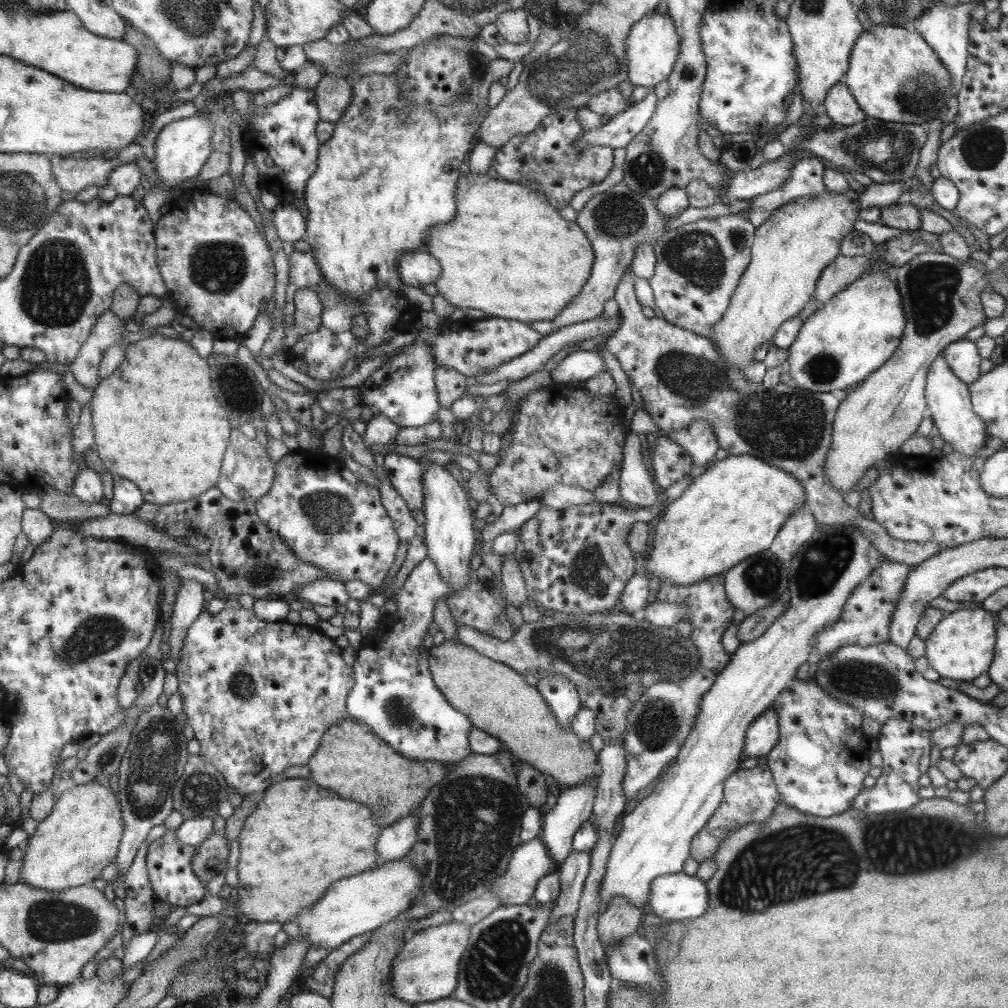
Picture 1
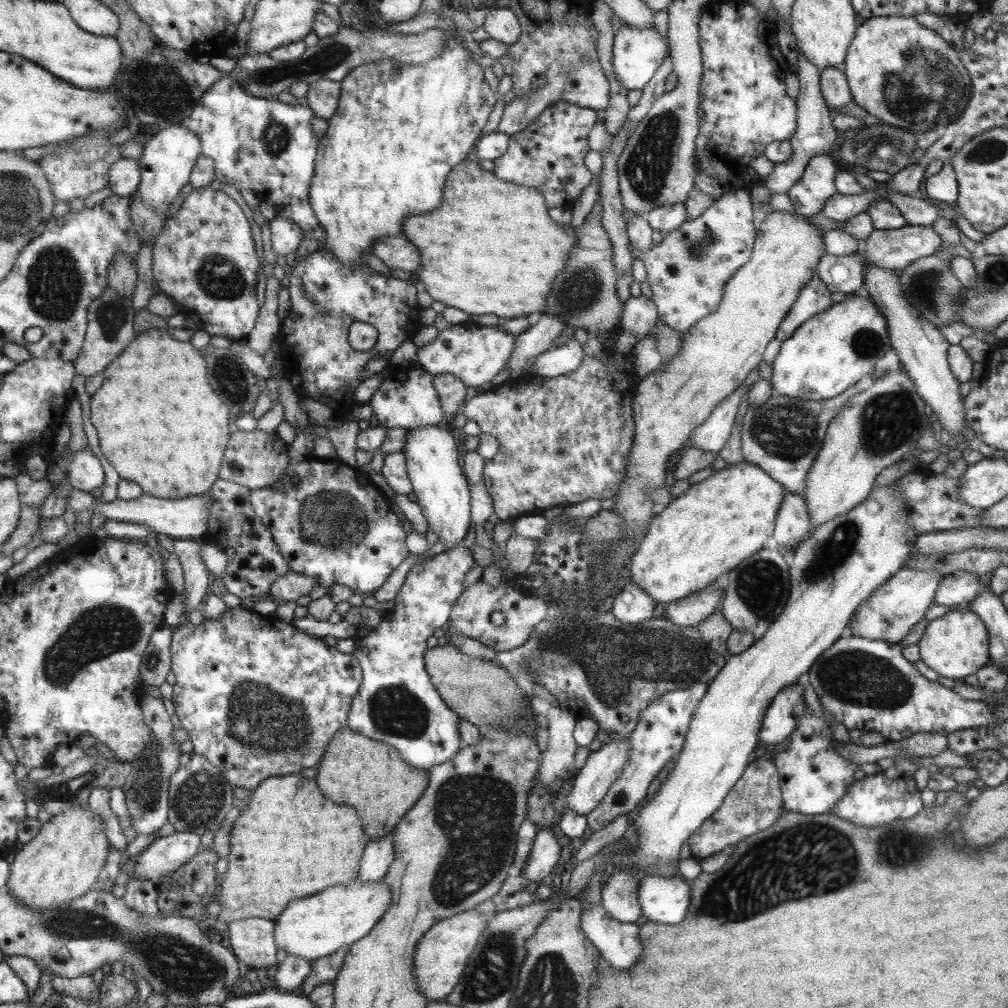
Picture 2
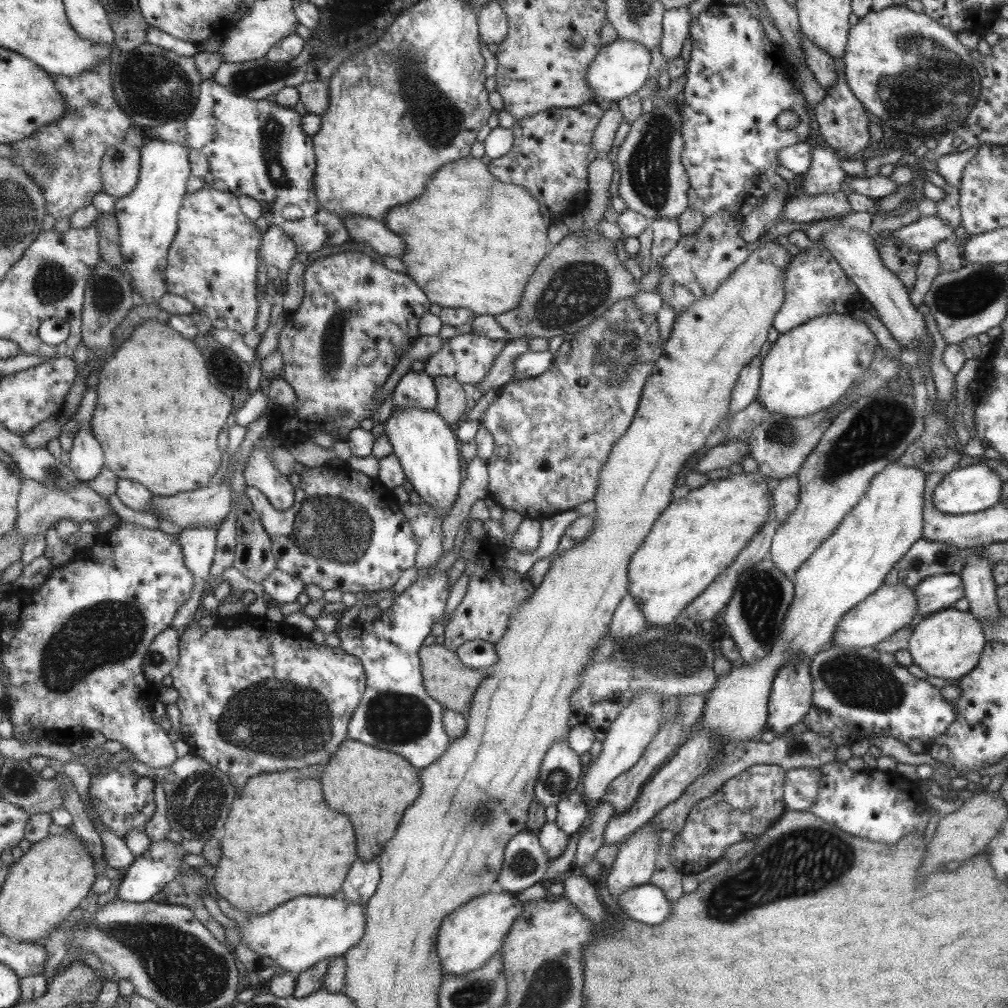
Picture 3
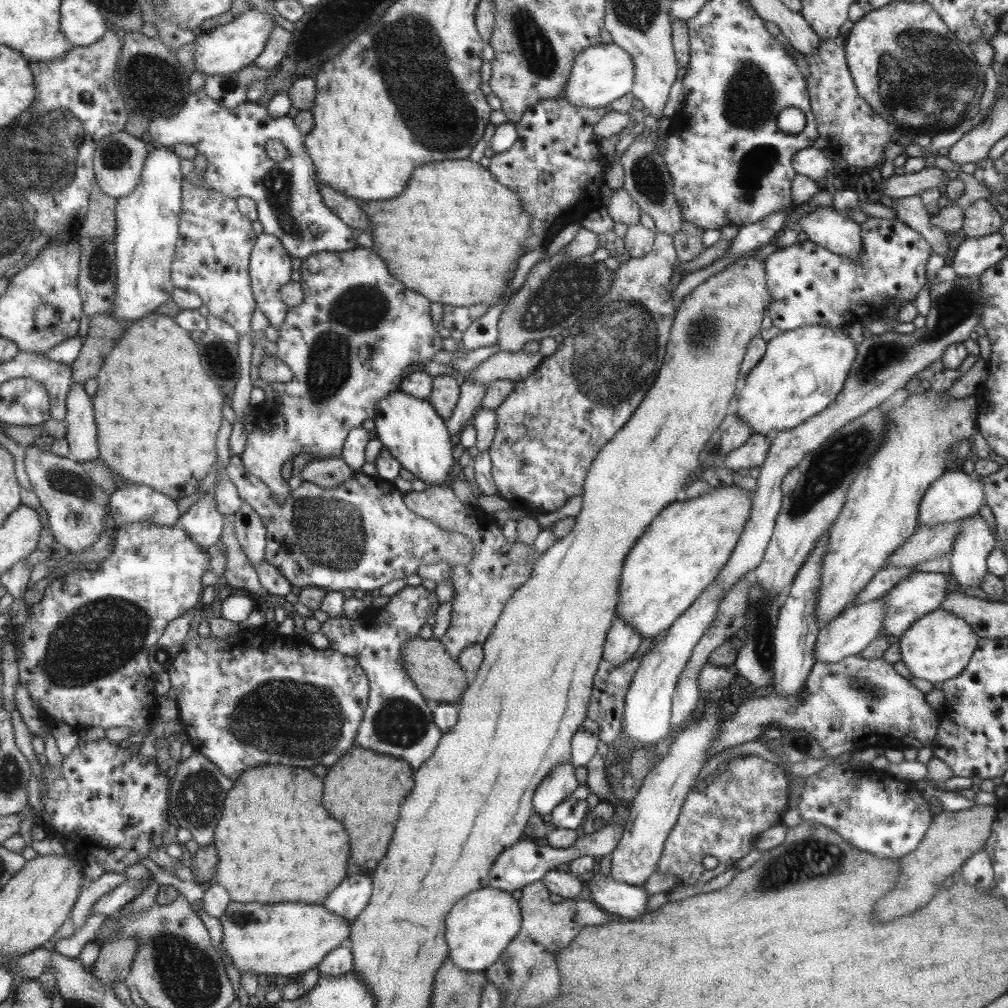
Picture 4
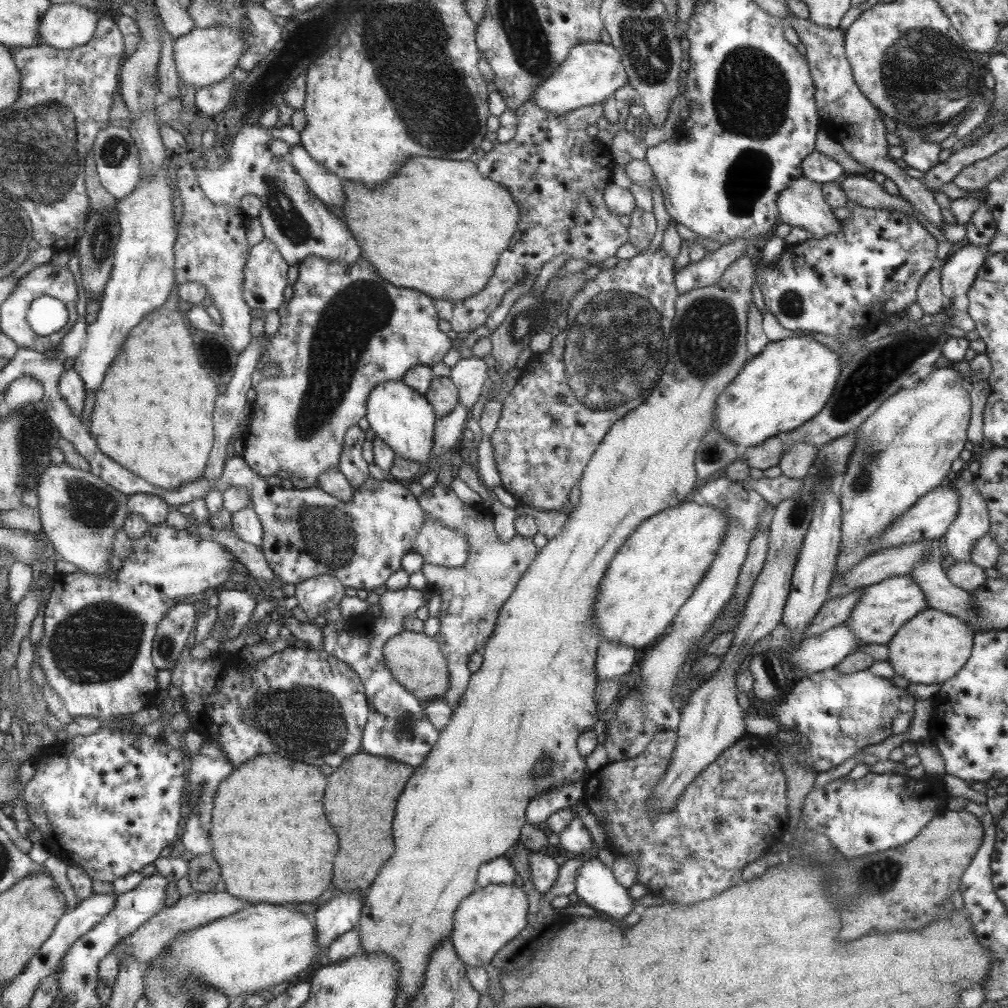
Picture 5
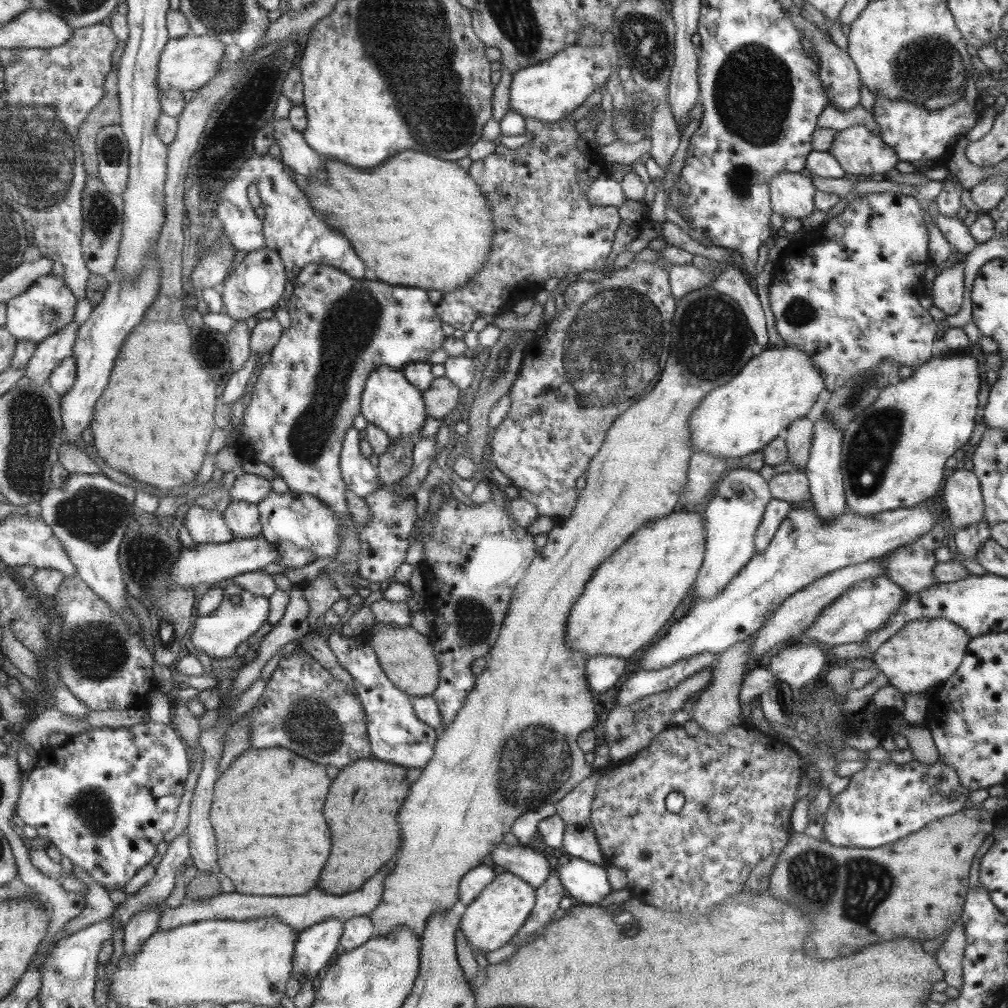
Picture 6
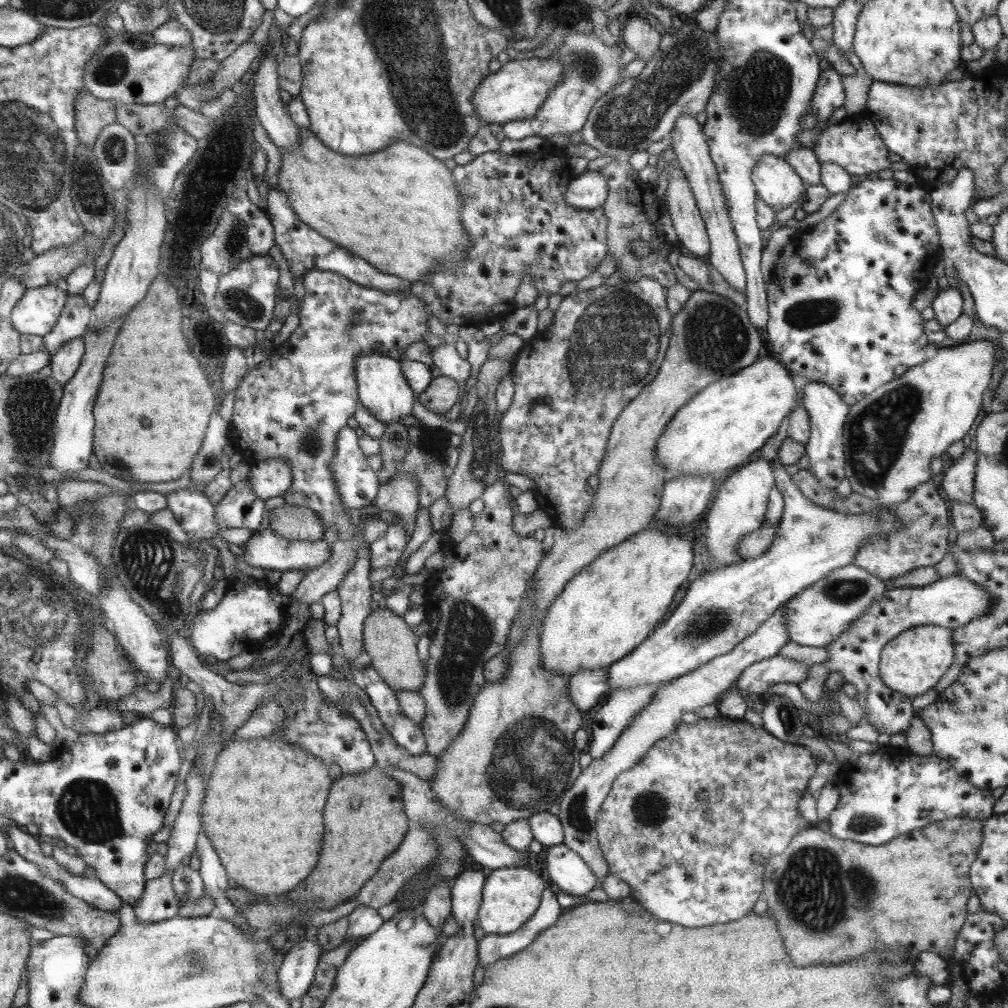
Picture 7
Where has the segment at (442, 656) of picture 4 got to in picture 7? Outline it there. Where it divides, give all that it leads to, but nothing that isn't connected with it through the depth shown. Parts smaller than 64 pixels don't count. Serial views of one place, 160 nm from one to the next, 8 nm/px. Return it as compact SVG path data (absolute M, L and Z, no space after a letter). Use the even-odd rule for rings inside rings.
M389 609L370 611L362 624L362 649L371 657L371 663L381 680L395 691L415 691L423 686L424 663L415 652L415 636L403 617Z

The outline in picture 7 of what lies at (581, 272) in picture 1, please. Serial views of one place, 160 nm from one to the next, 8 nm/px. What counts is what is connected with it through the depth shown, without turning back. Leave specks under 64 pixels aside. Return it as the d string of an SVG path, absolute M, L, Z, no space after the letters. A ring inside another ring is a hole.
M308 129L298 130L296 151L279 149L279 172L276 188L287 193L288 204L301 221L317 233L335 241L357 256L365 256L373 268L398 276L406 283L427 278L437 267L463 263L462 252L468 247L468 234L460 222L460 197L452 172L422 148L396 142L381 152L351 158L337 154Z

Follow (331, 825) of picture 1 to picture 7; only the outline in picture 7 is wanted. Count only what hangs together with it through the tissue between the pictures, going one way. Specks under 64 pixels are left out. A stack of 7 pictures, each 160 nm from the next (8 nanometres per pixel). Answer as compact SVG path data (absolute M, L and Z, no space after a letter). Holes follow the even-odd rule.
M276 734L250 739L231 738L221 745L206 782L200 828L217 853L228 878L245 890L271 898L289 892L311 872L321 848L321 810L331 788L331 778L327 776L329 765L329 761L285 742ZM287 752L293 754L293 762L285 760Z

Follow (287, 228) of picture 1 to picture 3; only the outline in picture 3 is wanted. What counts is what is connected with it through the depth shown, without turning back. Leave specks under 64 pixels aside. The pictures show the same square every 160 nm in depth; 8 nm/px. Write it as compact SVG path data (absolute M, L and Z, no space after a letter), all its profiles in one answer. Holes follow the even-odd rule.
M270 226L261 235L261 262L274 266L279 273L285 274L295 258L295 243L281 228Z

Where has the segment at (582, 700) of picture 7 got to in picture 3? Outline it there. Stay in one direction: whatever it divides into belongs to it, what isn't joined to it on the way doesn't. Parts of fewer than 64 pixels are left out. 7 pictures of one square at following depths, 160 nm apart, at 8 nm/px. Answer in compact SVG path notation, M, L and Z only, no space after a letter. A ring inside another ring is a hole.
M627 594L613 613L608 634L613 636L613 640L625 640L641 632L646 625L638 604L630 594Z

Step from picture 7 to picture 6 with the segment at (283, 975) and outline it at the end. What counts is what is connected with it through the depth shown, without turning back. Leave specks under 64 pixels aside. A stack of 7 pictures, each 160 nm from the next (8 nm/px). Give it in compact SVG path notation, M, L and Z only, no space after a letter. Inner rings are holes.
M328 918L299 932L292 956L291 975L300 985L319 976L317 972L328 966L341 933L342 922L334 918Z

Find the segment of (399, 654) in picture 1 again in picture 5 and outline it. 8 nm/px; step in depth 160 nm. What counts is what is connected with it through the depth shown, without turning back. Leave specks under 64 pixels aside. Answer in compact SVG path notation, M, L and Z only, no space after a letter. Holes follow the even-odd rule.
M408 586L399 590L387 589L378 599L382 616L375 618L371 630L363 638L351 638L351 626L343 622L343 619L327 621L321 628L323 651L348 664L363 682L364 695L367 697L370 710L364 726L362 751L371 756L385 756L414 768L419 767L427 758L428 752L439 738L439 730L433 728L431 721L425 716L420 700L392 676L383 656L384 644L404 630L403 619L410 617L423 604L423 594L417 589Z

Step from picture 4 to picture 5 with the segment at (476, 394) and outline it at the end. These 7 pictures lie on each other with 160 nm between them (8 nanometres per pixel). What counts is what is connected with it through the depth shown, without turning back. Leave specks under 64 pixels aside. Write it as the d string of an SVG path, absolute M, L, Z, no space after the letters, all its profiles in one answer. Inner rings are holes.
M457 404L448 415L435 420L431 450L433 457L437 458L437 456L445 454L447 450L458 448L459 438L467 418L467 410Z

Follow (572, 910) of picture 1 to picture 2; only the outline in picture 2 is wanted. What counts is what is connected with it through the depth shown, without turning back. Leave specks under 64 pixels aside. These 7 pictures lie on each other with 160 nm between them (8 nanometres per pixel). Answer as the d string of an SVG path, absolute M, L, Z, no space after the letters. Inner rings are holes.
M627 813L620 814L612 820L611 823L607 823L601 830L592 833L585 843L579 847L575 854L575 864L593 856L598 850L601 850L604 846L615 842L625 834L627 830L627 820L629 816Z

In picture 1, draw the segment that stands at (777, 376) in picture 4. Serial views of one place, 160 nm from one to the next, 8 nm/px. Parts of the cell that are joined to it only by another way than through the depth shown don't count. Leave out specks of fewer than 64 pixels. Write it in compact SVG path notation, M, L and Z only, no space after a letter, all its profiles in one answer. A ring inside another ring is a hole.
M875 268L851 281L841 292L826 300L814 314L808 316L800 327L795 342L786 349L786 371L797 388L809 392L826 393L835 389L843 390L851 384L859 384L872 372L887 362L900 344L906 323L899 289L886 275Z

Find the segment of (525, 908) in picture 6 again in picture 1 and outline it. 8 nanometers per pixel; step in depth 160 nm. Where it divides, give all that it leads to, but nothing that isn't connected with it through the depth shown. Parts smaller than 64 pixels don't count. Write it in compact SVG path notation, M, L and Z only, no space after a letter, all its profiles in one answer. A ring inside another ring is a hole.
M449 922L437 926L415 931L411 938L405 938L400 947L397 958L392 960L392 994L397 1000L414 1005L415 1003L434 1002L440 999L451 997L459 982L460 956L465 947L468 946L468 936L471 934L471 926L462 922Z

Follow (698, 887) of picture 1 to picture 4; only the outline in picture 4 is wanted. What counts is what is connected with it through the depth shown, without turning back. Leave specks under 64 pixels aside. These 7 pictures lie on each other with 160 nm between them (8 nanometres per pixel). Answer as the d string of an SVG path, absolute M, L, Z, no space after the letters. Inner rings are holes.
M596 873L587 880L592 902L605 913L615 913L625 920L637 920L645 914L648 895L643 886L613 880L610 875Z

